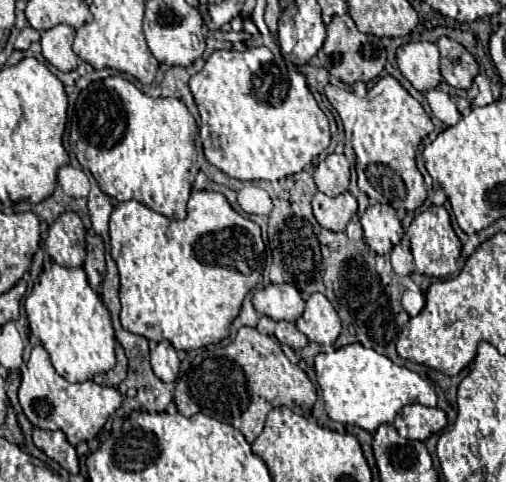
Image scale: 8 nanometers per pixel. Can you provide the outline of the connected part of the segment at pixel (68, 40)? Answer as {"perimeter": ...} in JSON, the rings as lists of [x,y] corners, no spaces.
{"perimeter":[[[58,24],[50,30],[42,32],[42,56],[58,70],[72,72],[78,66],[78,56],[72,50],[74,28],[66,24]]]}

